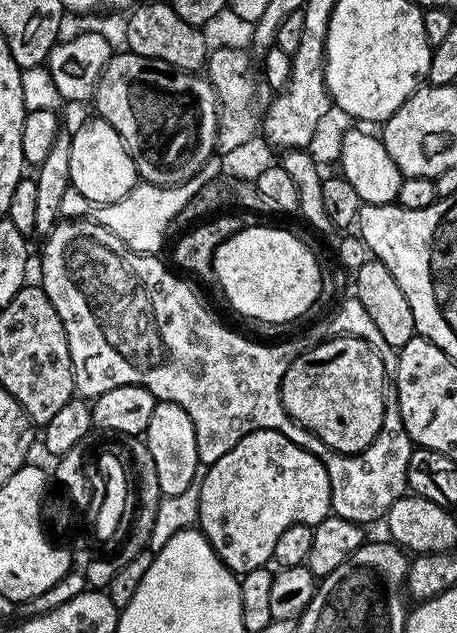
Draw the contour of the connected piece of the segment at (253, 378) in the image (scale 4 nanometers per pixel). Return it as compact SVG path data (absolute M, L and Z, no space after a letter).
M89 220L59 221L54 229L45 235L43 242L46 243L42 246L42 279L40 279L40 285L42 289L46 291L48 300L52 300L52 308L56 308L56 312L64 324L64 332L68 340L68 352L72 356L74 389L81 397L87 400L93 400L112 388L120 388L121 386L143 386L144 388L148 388L148 392L152 392L152 396L158 402L180 404L180 408L184 408L184 412L188 412L188 416L196 428L196 452L198 453L198 461L207 467L216 464L216 460L220 460L220 456L227 454L241 438L248 436L254 430L275 430L276 432L280 432L284 436L288 436L288 440L292 440L297 446L304 448L312 456L316 456L320 460L320 464L324 464L324 468L328 472L328 480L330 481L330 509L333 513L340 515L344 520L369 524L369 522L376 521L377 518L378 521L385 519L386 514L392 508L392 504L396 504L396 500L400 500L402 495L407 493L406 477L408 476L408 460L412 456L415 447L411 443L408 432L404 428L404 420L398 411L398 386L393 380L387 381L386 383L386 415L384 416L383 427L380 428L379 434L372 440L370 446L358 454L341 454L340 451L334 451L328 444L322 443L311 431L305 430L300 424L294 422L288 412L285 411L284 404L281 402L281 381L284 380L284 374L288 370L289 365L292 364L296 351L304 351L323 341L324 334L322 334L320 327L314 326L303 338L296 339L294 342L296 349L294 349L293 344L290 342L282 342L279 346L265 346L262 342L253 342L252 339L245 338L244 335L237 334L234 330L229 330L224 323L218 322L217 316L214 315L208 307L202 306L201 300L198 299L197 292L186 283L189 281L187 281L185 277L175 273L169 265L166 267L165 264L161 262L163 260L161 257L152 254L138 254L134 250L129 250L124 244L124 240L120 240L115 234L108 232L108 228L104 228L100 224Z

